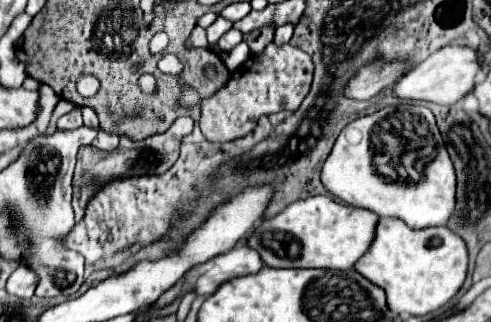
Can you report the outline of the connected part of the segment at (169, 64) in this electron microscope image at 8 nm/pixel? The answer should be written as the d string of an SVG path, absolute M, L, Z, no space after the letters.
M165 54L161 60L159 60L159 70L163 74L175 74L179 76L181 74L181 62L173 56L173 54Z

